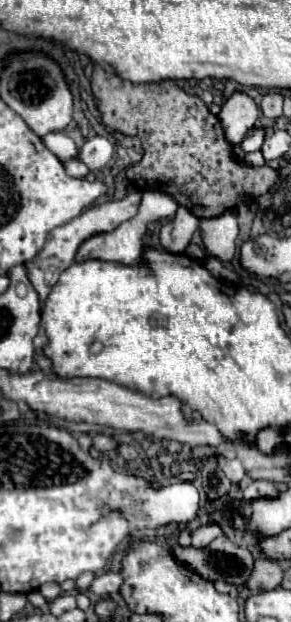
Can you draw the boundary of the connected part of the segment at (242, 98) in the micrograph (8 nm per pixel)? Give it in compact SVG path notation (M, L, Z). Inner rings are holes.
M234 92L218 114L226 138L232 144L240 144L244 134L258 122L258 118L260 118L258 104L244 92Z

